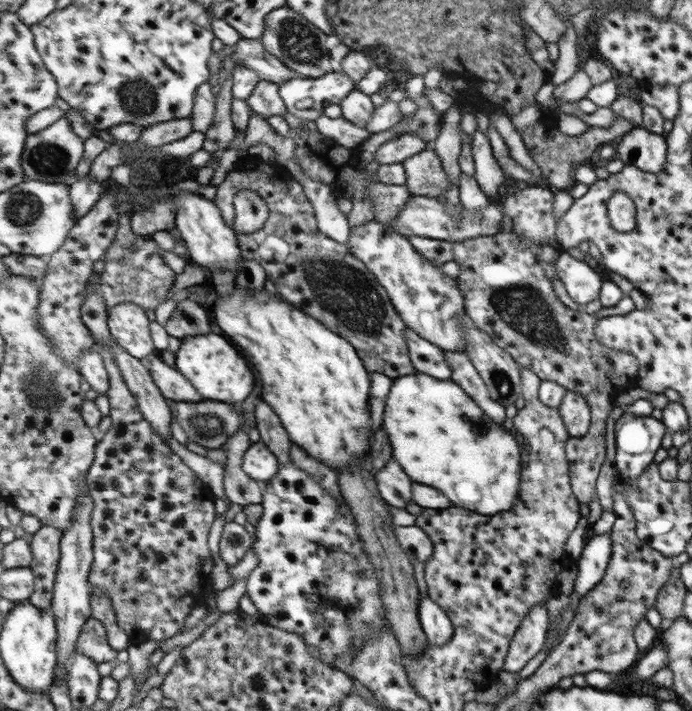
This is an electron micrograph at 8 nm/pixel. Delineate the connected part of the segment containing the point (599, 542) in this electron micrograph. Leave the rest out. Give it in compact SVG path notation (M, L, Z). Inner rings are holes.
M609 533L600 536L589 534L586 537L582 554L578 558L577 577L573 583L573 592L578 597L584 597L597 586L597 581L602 580L611 556L612 536Z

